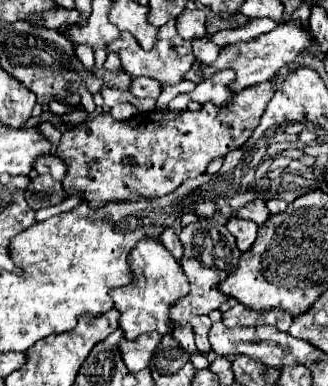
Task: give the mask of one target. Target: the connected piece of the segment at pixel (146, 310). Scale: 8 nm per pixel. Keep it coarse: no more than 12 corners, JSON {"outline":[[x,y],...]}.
{"outline":[[161,242],[129,256],[137,280],[111,290],[127,340],[175,330],[189,282]]}

